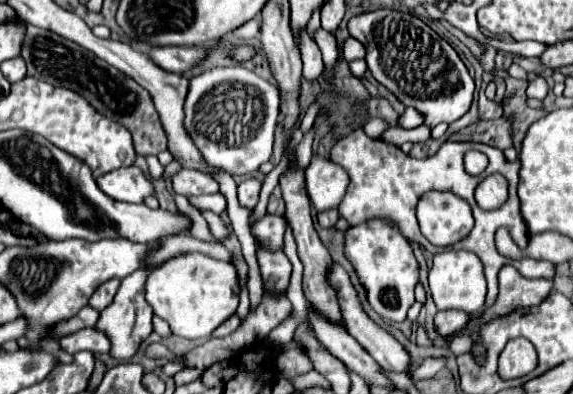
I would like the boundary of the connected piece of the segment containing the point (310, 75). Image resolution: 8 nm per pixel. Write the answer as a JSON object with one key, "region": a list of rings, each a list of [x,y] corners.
{"region":[[[307,30],[301,32],[299,52],[301,52],[301,60],[303,60],[303,78],[309,82],[317,80],[317,76],[323,72],[323,58],[321,58],[321,50],[311,40]]]}

